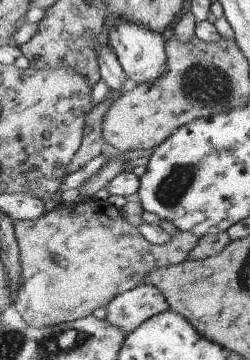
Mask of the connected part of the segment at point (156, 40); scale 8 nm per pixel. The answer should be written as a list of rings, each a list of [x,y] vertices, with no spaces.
[[[115,19],[106,30],[109,47],[115,53],[127,78],[135,81],[136,84],[147,83],[147,81],[154,81],[163,73],[166,55],[161,33],[149,31],[143,25],[127,23],[123,19]]]

